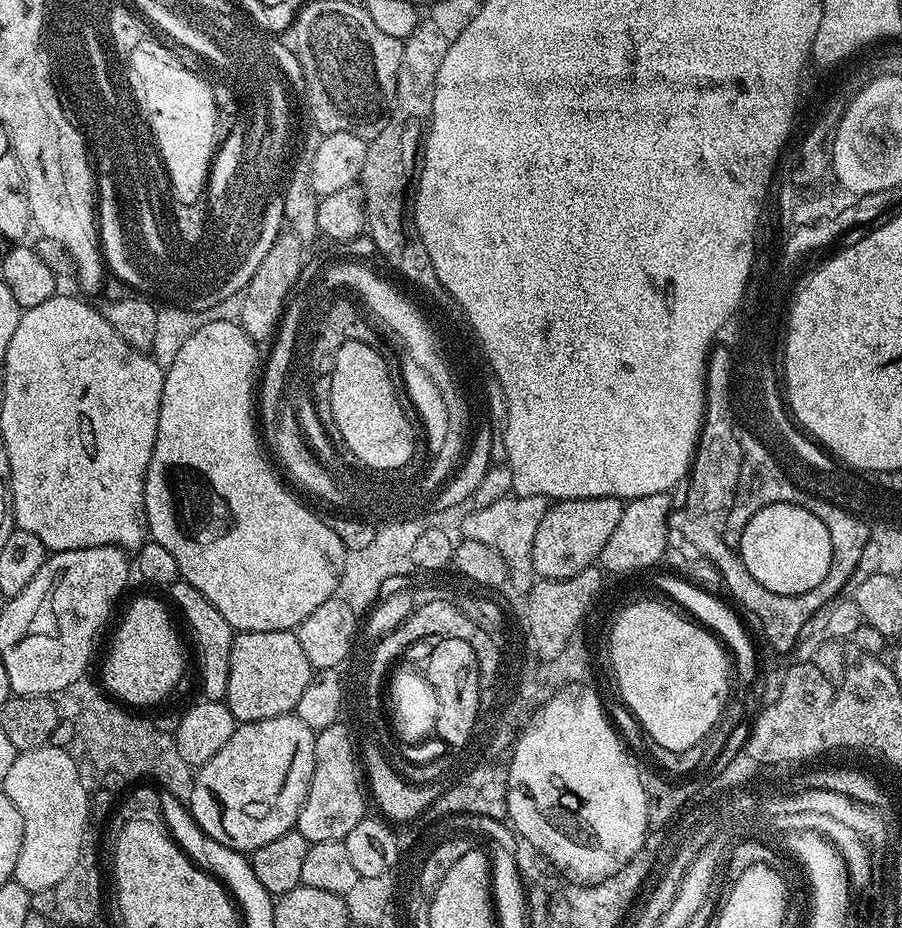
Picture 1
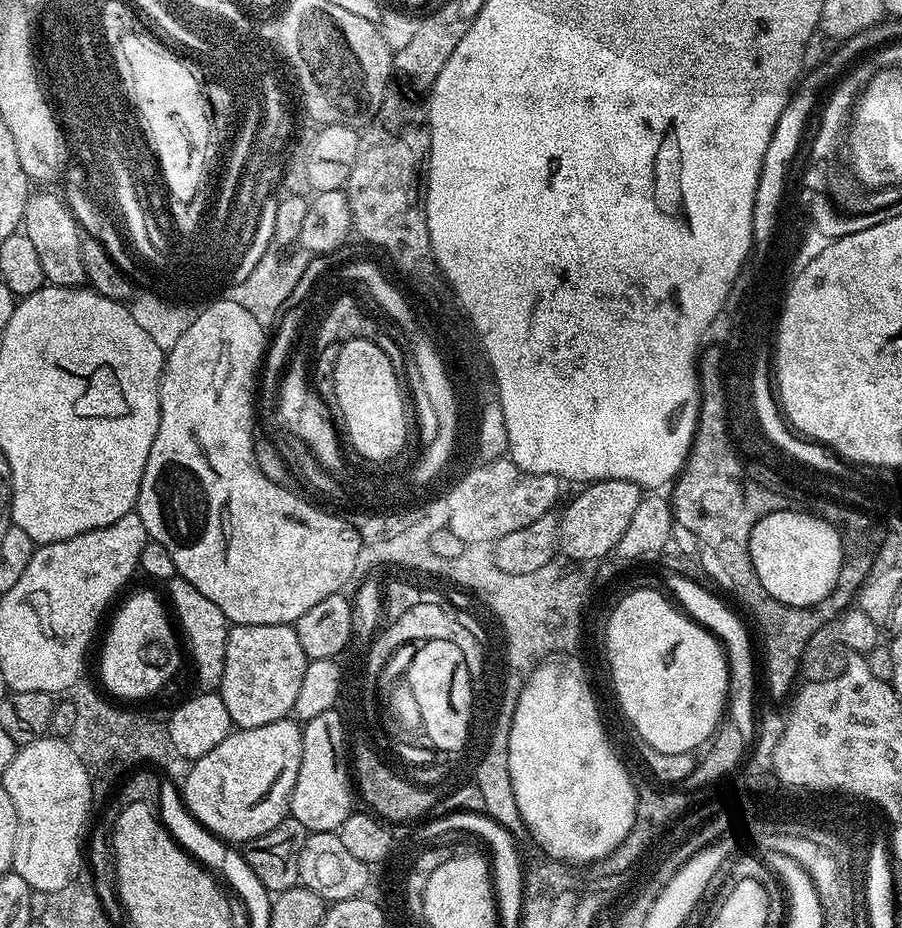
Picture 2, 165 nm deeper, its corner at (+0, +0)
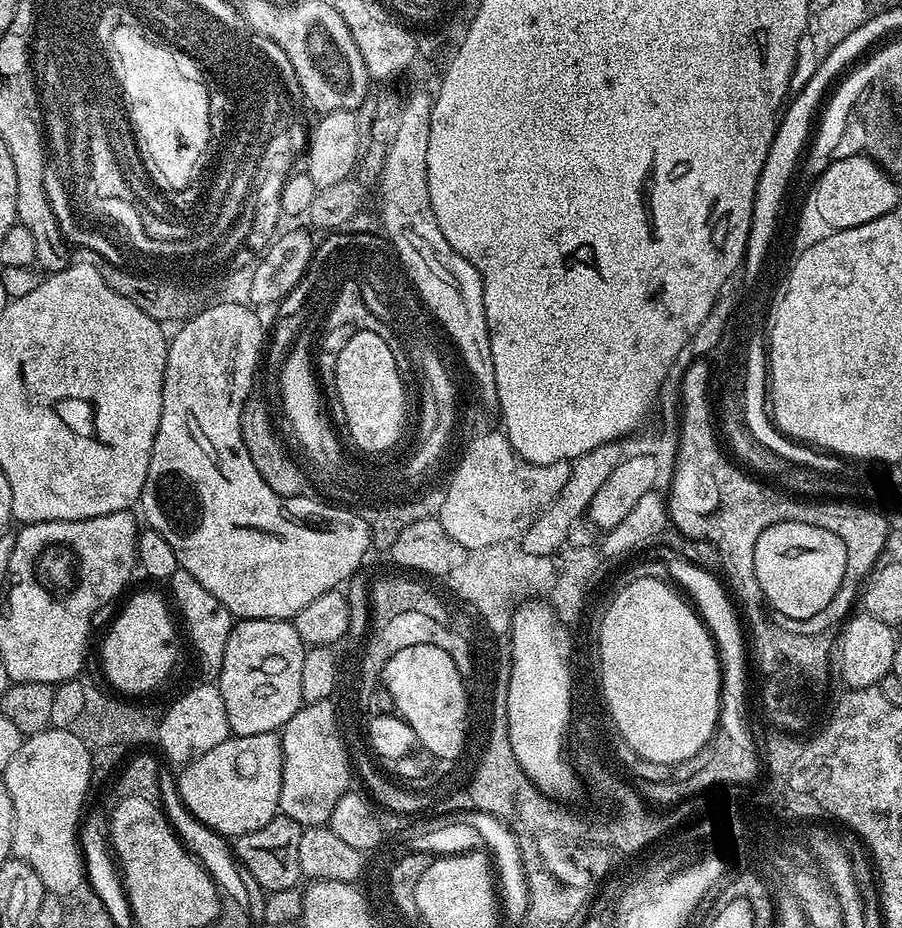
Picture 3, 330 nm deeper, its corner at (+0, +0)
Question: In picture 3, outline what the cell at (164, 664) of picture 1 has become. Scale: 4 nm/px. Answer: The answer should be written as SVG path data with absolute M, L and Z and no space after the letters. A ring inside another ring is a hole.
M136 592L109 626L104 636L104 672L118 691L148 692L171 674L176 664L178 624L165 600L156 592Z

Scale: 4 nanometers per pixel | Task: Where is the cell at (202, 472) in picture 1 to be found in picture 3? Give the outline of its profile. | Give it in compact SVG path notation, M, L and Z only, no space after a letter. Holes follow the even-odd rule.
M214 304L189 315L177 327L181 328L176 333L171 333L162 390L162 418L158 422L158 434L154 438L154 450L150 454L150 470L146 474L138 508L142 513L143 523L162 534L166 542L170 542L170 550L174 550L177 565L194 574L198 583L205 590L210 590L210 594L214 594L214 598L218 598L218 602L222 602L222 606L226 606L226 610L230 610L233 617L242 620L292 620L298 614L298 610L314 602L318 594L326 594L332 588L340 588L349 577L355 575L362 565L360 563L363 562L364 555L372 548L372 540L367 522L355 510L337 506L332 502L323 504L320 498L279 497L262 480L250 458L240 458L240 443L243 440L239 418L236 417L236 360L244 360L244 334L256 334L256 327L262 323L261 317L255 316L254 312L246 305Z

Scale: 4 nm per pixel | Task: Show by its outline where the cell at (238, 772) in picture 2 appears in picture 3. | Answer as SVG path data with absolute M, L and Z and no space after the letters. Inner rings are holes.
M275 732L229 735L222 746L214 746L193 764L183 765L184 773L178 776L180 796L189 811L220 836L250 834L280 812L283 761L280 737Z

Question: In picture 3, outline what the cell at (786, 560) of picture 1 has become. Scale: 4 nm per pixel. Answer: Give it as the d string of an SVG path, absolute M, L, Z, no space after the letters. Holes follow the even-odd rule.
M782 522L762 530L754 546L754 574L758 574L758 586L767 607L781 612L788 620L816 618L842 584L847 552L838 534L818 526Z

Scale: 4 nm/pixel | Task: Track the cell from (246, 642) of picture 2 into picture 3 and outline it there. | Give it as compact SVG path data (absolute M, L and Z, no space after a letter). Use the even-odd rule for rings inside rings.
M237 619L230 630L230 638L226 638L226 654L222 658L222 670L218 677L218 687L222 694L222 702L226 702L226 718L228 719L228 731L234 736L249 736L250 734L266 734L267 732L279 733L294 714L304 703L302 698L302 662L306 645L302 638L298 638L298 630L292 620L242 620Z

